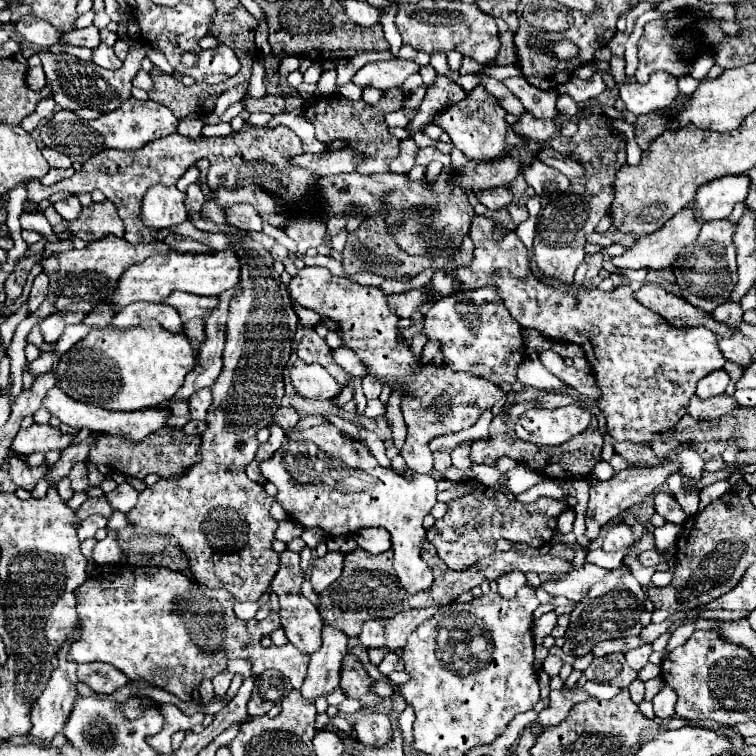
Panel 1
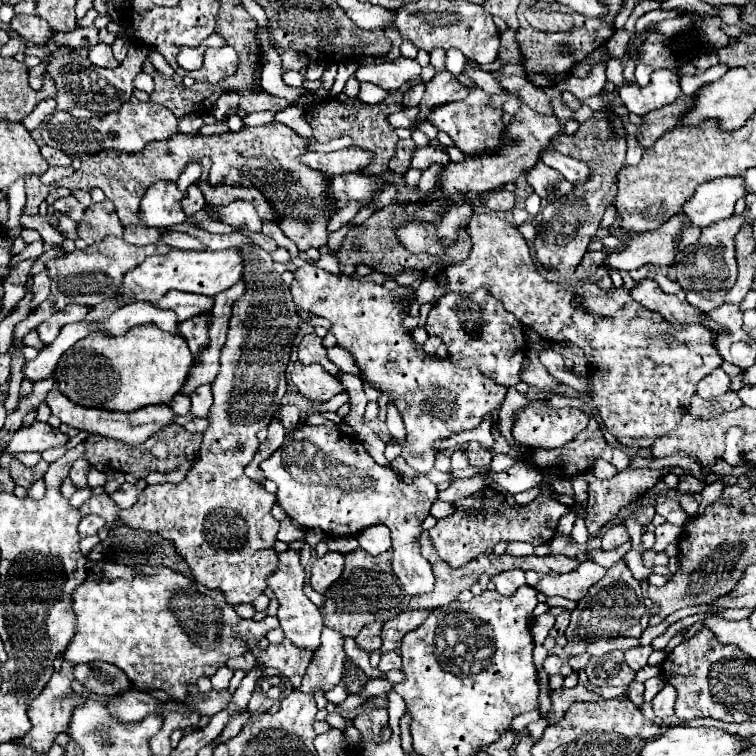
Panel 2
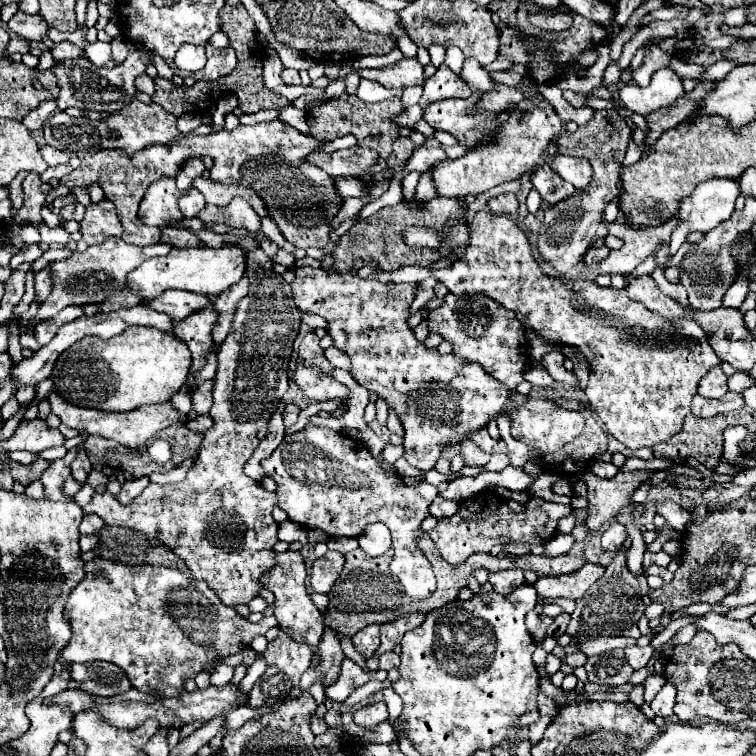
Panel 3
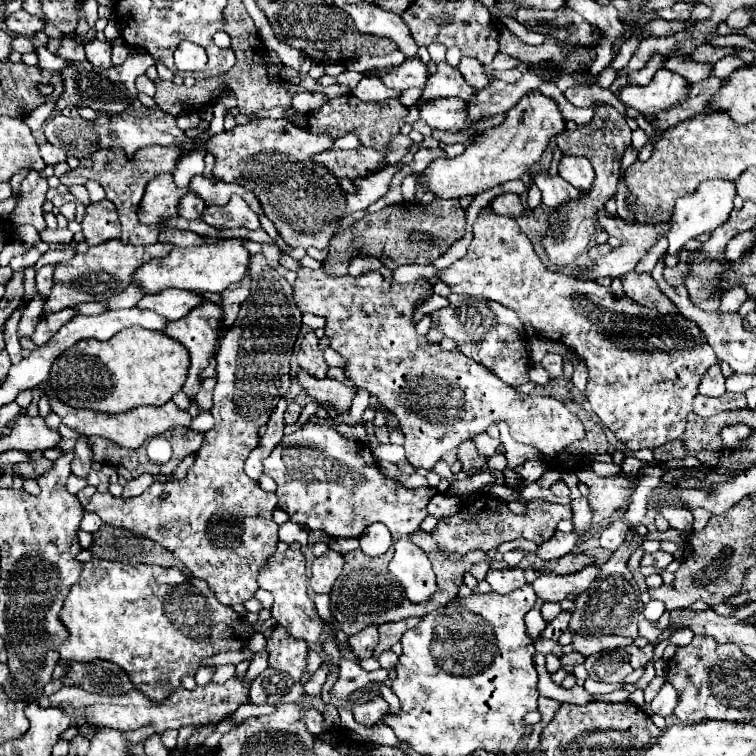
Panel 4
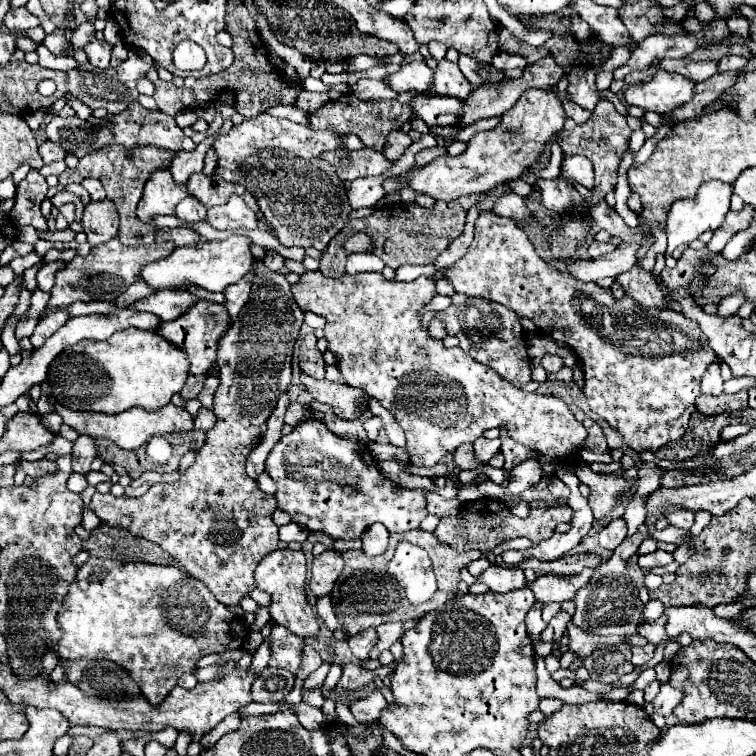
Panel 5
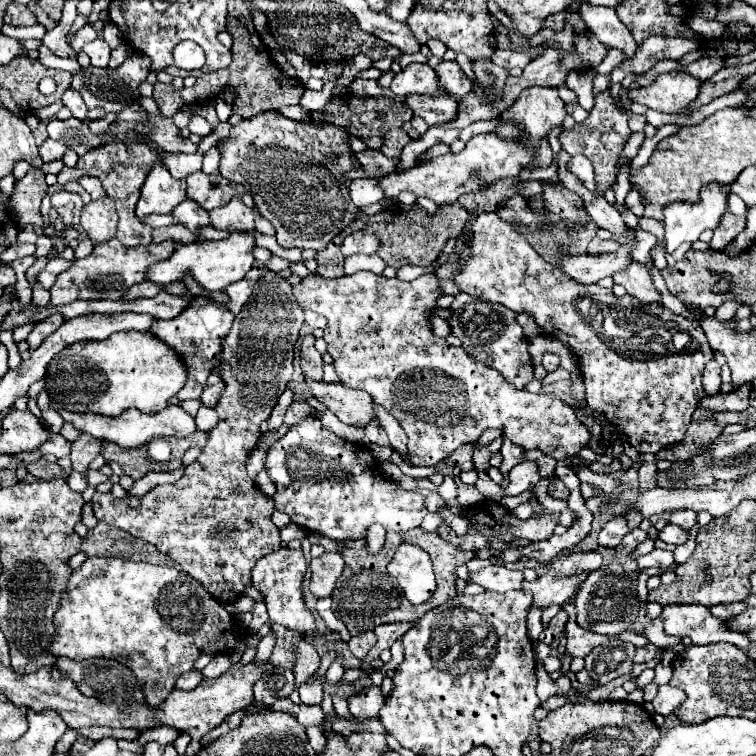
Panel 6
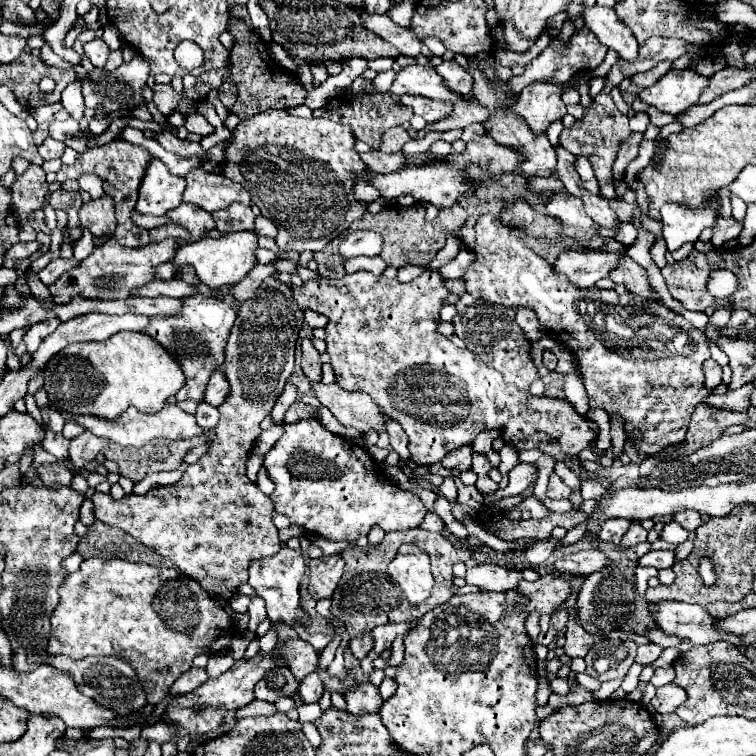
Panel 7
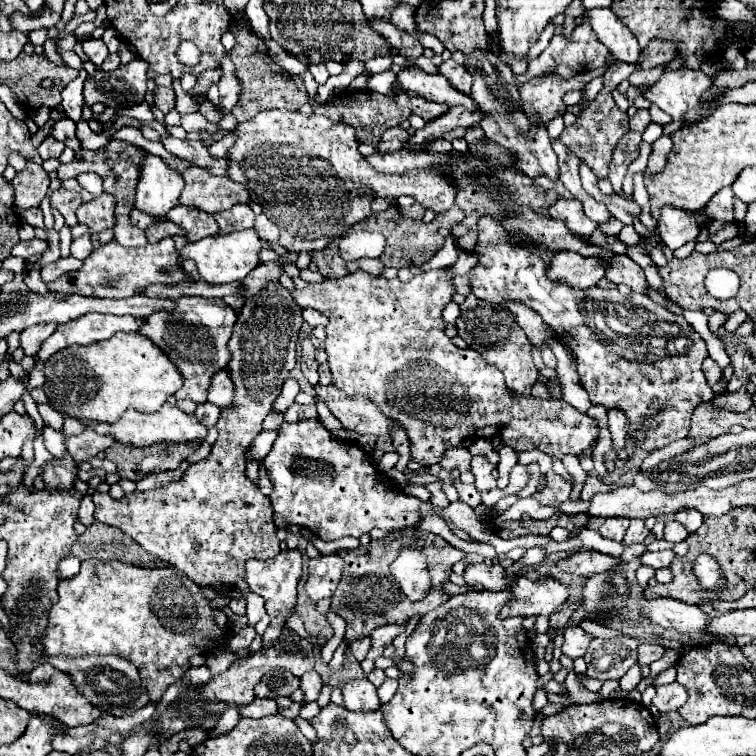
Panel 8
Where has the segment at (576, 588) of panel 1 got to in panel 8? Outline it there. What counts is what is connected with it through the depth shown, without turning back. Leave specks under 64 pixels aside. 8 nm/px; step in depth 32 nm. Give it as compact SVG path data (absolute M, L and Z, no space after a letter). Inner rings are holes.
M520 576L510 588L512 600L500 612L500 618L506 616L532 616L532 614L554 614L568 600L566 584L546 576L536 582L530 582L526 576Z

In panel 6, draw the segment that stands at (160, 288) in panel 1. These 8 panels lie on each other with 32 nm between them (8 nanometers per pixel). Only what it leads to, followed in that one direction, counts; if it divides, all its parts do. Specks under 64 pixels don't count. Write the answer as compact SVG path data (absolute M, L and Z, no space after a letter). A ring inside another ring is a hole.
M230 234L226 240L212 240L212 242L194 242L186 246L178 246L174 254L168 260L162 260L160 264L152 264L148 268L148 280L154 284L170 284L170 282L182 282L186 276L194 278L202 288L208 292L220 292L228 284L234 284L246 276L246 272L254 264L252 248L256 246L254 238L250 234Z

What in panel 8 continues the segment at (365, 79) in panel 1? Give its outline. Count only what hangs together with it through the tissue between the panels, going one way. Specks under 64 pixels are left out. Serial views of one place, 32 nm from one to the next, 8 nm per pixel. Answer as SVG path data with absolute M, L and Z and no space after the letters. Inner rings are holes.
M418 66L402 68L396 76L392 90L394 92L408 92L412 96L422 96L426 100L444 102L444 104L450 104L450 106L456 106L456 104L462 104L466 108L478 106L470 96L454 90L450 86L450 82L444 80L444 76L428 74Z

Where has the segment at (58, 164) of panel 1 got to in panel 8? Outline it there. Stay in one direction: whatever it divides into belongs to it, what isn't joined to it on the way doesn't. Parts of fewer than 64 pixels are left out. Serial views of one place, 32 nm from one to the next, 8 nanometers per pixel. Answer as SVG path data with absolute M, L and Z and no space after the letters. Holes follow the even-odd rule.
M48 136L48 138L38 146L38 152L40 152L42 160L48 160L48 158L60 158L62 150L64 150L64 144L58 142L58 140L54 140L52 136Z

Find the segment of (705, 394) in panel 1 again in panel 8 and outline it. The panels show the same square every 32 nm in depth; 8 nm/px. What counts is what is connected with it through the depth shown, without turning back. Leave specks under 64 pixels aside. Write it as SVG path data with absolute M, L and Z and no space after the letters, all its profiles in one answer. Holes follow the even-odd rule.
M706 358L704 364L702 364L702 370L706 374L706 380L708 380L708 386L714 386L722 380L722 368L712 360L712 358Z

